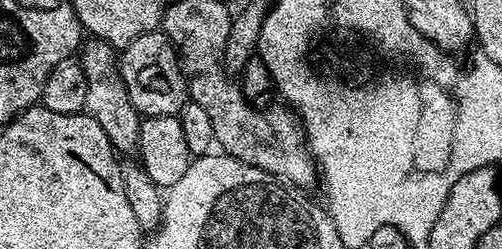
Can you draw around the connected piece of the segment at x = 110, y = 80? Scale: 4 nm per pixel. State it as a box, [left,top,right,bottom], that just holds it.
[80,38,143,153]

